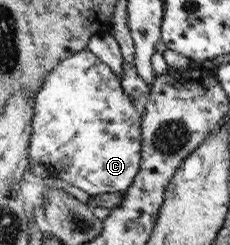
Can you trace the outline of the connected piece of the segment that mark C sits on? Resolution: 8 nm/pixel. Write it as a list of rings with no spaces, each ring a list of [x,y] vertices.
[[[80,50],[76,53],[68,54],[65,58],[62,58],[46,76],[45,81],[36,92],[34,96],[34,118],[32,118],[32,134],[30,134],[30,146],[28,146],[29,159],[36,159],[40,163],[44,163],[49,173],[54,173],[58,179],[66,181],[68,185],[74,185],[79,187],[82,191],[86,191],[90,196],[98,195],[100,193],[114,193],[115,191],[124,192],[134,178],[140,171],[140,162],[142,161],[142,138],[141,138],[141,123],[142,119],[140,113],[136,112],[134,104],[130,96],[123,91],[120,78],[114,75],[112,69],[106,65],[103,61],[98,59],[90,50]]]

